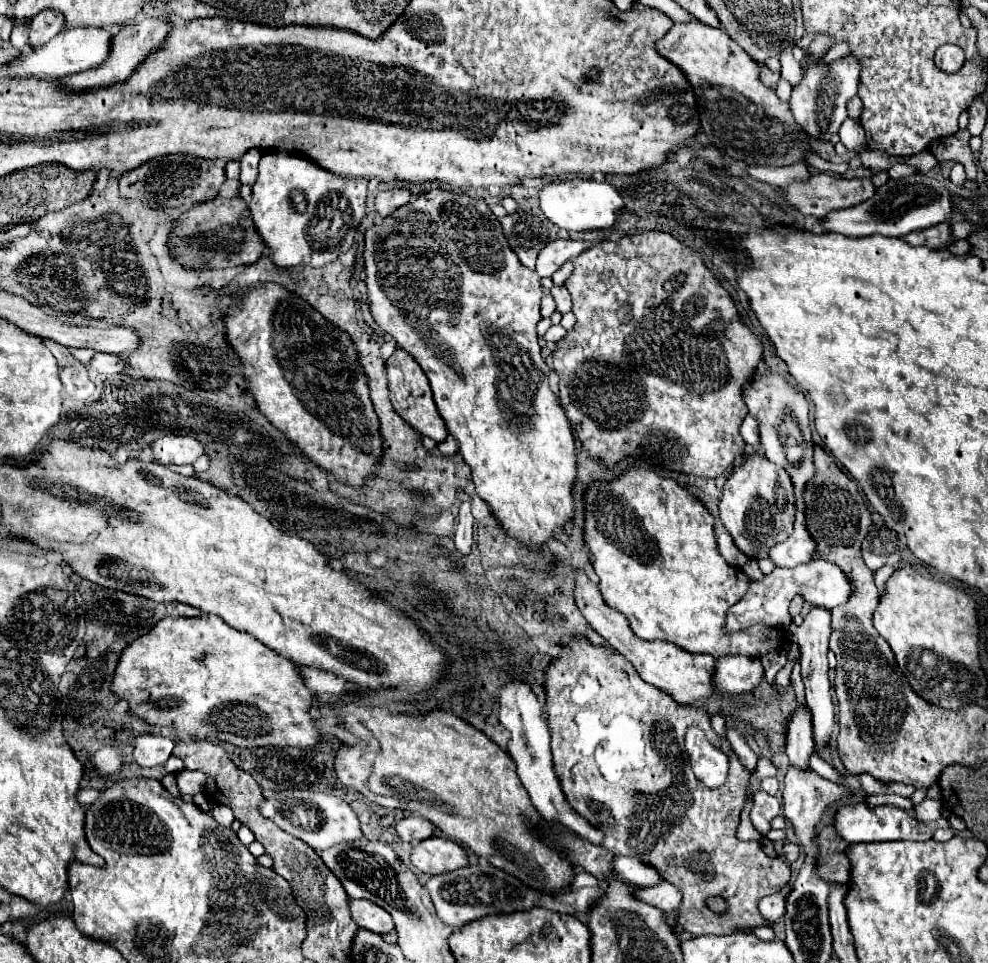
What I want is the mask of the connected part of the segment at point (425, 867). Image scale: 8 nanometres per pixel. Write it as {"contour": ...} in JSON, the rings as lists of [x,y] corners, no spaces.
{"contour":[[[430,837],[414,845],[412,865],[428,875],[450,873],[468,865],[468,853],[460,843],[444,837]]]}

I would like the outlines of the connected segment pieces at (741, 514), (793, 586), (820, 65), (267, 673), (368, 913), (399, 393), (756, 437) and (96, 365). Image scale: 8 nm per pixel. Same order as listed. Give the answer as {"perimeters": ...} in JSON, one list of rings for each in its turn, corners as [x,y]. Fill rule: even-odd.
{"perimeters":[[[[752,455],[728,477],[720,499],[720,519],[742,553],[768,553],[792,533],[794,493],[790,475],[766,457]]],[[[814,559],[812,563],[794,569],[776,567],[762,581],[754,581],[748,593],[734,607],[730,607],[726,617],[726,627],[730,631],[746,629],[756,623],[764,623],[768,627],[788,627],[788,605],[794,599],[794,595],[802,595],[812,605],[834,609],[846,603],[846,599],[850,599],[852,583],[850,577],[846,577],[846,573],[838,565],[824,559]]],[[[854,55],[840,57],[832,63],[824,63],[822,59],[814,59],[814,63],[800,63],[802,81],[792,89],[790,109],[798,125],[802,125],[814,139],[830,139],[840,125],[848,119],[846,105],[852,97],[858,95],[858,83],[862,75],[860,61]]],[[[202,615],[202,617],[164,617],[162,621],[158,621],[150,633],[138,637],[132,645],[128,645],[118,661],[116,667],[116,675],[112,681],[112,689],[122,695],[124,699],[128,699],[130,703],[130,711],[138,717],[142,717],[146,723],[150,725],[170,725],[174,727],[178,733],[182,735],[190,735],[194,739],[208,739],[208,741],[224,741],[224,743],[232,743],[236,747],[268,747],[268,745],[278,745],[278,747],[318,747],[322,739],[322,733],[316,729],[316,719],[310,715],[310,709],[316,707],[316,697],[314,693],[306,687],[300,669],[290,663],[286,657],[278,655],[274,649],[266,647],[264,643],[260,643],[258,639],[254,639],[248,633],[240,633],[236,629],[232,629],[230,625],[226,625],[224,619],[216,617],[216,615]]],[[[348,897],[348,907],[352,913],[354,923],[358,923],[364,929],[370,929],[374,933],[390,933],[394,931],[394,921],[390,919],[390,913],[378,907],[376,903],[368,899],[350,899]]],[[[396,349],[394,355],[386,361],[386,373],[392,373],[392,381],[388,383],[390,389],[390,401],[396,409],[396,413],[406,419],[418,433],[434,439],[436,443],[444,441],[448,437],[446,425],[442,421],[442,417],[436,411],[436,403],[432,399],[432,389],[428,383],[428,377],[424,375],[422,367],[416,363],[414,357],[410,357],[404,349]],[[398,373],[398,377],[394,377]]],[[[746,415],[742,427],[740,427],[742,439],[746,439],[748,445],[758,445],[760,443],[760,433],[758,433],[758,421],[752,415]]],[[[98,353],[90,361],[90,367],[96,369],[98,373],[112,375],[112,373],[122,373],[122,355],[112,355],[112,353]]]]}

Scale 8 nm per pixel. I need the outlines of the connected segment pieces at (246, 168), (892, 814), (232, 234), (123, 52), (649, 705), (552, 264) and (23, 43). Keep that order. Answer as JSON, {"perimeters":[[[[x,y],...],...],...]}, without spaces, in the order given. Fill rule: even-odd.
{"perimeters":[[[[250,149],[242,159],[242,173],[240,173],[240,183],[242,185],[254,185],[256,177],[258,177],[258,161],[260,161],[262,153],[258,149]]],[[[856,803],[856,805],[846,805],[838,811],[836,815],[836,831],[842,835],[848,843],[880,843],[880,841],[900,841],[900,839],[910,839],[910,841],[928,841],[932,839],[932,829],[918,821],[916,817],[908,815],[904,809],[898,807],[866,807],[866,803]]],[[[216,197],[202,205],[192,207],[180,215],[168,233],[168,255],[188,269],[226,269],[256,263],[264,253],[264,243],[256,233],[250,211],[240,197]]],[[[144,19],[140,23],[134,23],[134,25],[124,25],[112,39],[112,51],[110,51],[110,57],[96,69],[90,69],[90,71],[82,71],[78,75],[68,75],[68,77],[62,77],[58,79],[66,89],[72,89],[72,91],[84,91],[84,89],[94,89],[94,87],[106,87],[106,85],[112,85],[112,83],[122,83],[126,81],[126,77],[146,59],[148,53],[152,53],[154,49],[162,47],[164,39],[168,35],[168,25],[160,19]]],[[[580,641],[566,643],[562,655],[550,661],[546,671],[546,705],[552,733],[554,769],[568,803],[578,815],[604,831],[602,847],[612,851],[616,857],[636,855],[644,865],[654,867],[664,881],[682,891],[682,903],[674,913],[676,923],[684,931],[694,937],[706,933],[730,935],[732,931],[752,931],[762,925],[774,925],[762,919],[758,899],[780,893],[780,889],[790,881],[790,867],[778,857],[768,857],[758,841],[740,841],[736,837],[740,815],[746,805],[750,773],[740,765],[730,743],[720,741],[710,727],[704,729],[706,739],[710,739],[710,743],[722,749],[730,759],[726,783],[718,789],[708,789],[702,787],[690,771],[684,735],[686,727],[694,723],[694,711],[698,709],[678,705],[670,699],[670,695],[658,691],[658,687],[644,683],[638,671],[634,671],[622,655],[606,647]],[[714,897],[726,899],[728,911],[724,915],[706,907],[706,899]]],[[[554,239],[550,241],[538,255],[536,261],[536,273],[540,277],[552,277],[554,271],[558,271],[570,257],[578,257],[584,251],[584,241],[572,241],[572,239]]],[[[16,27],[10,35],[10,43],[12,43],[12,47],[26,51],[28,49],[28,27]]]]}

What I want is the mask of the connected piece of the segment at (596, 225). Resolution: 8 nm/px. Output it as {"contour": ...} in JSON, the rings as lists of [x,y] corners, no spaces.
{"contour":[[[570,179],[562,183],[550,183],[540,191],[540,209],[544,215],[566,231],[598,231],[610,229],[620,211],[624,209],[624,199],[616,187],[610,183],[598,183],[592,179]]]}

